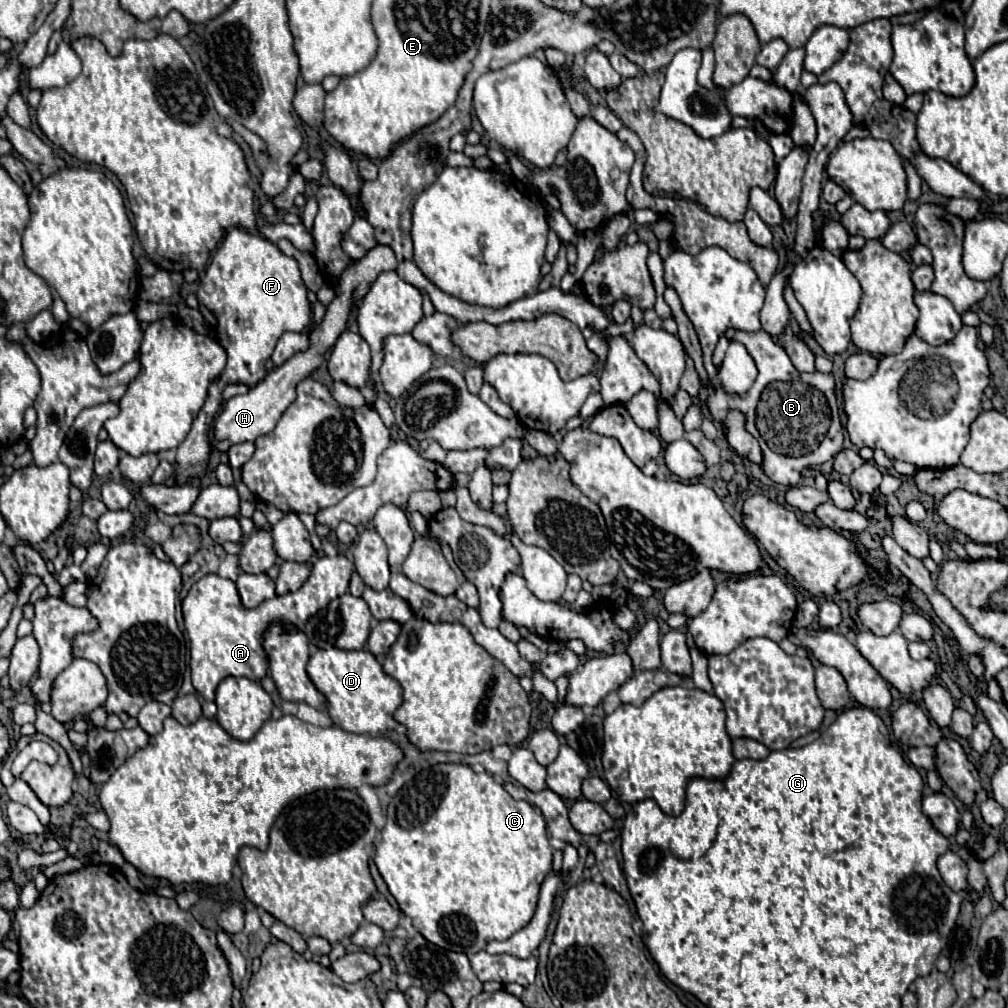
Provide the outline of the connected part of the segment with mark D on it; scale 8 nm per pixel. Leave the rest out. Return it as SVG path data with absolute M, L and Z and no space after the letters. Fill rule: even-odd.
M317 650L307 664L307 674L319 692L329 702L329 716L333 724L355 734L379 734L385 730L395 730L397 722L393 712L401 704L401 684L383 672L383 666L369 650Z

